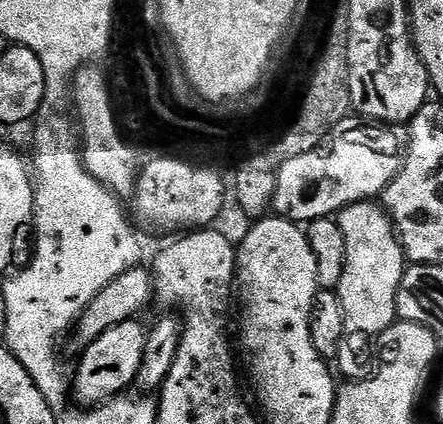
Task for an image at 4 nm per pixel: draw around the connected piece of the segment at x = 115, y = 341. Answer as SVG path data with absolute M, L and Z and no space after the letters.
M139 318L122 321L122 325L114 325L114 329L106 329L102 337L98 337L93 343L83 348L84 356L80 359L80 368L74 371L74 399L80 405L99 405L107 403L109 399L115 399L127 389L131 383L135 384L140 378L142 367L142 355L146 353L149 328L140 324Z

